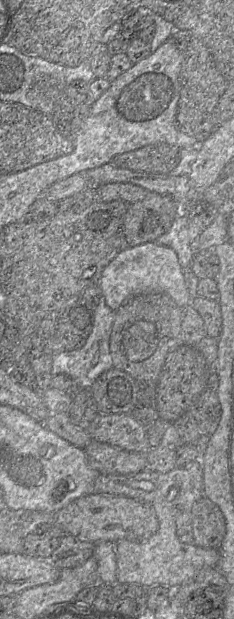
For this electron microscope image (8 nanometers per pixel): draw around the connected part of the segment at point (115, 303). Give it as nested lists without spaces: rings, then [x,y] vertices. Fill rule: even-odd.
[[[155,241],[127,247],[120,251],[104,268],[99,288],[106,304],[114,311],[118,310],[131,297],[143,293],[165,293],[181,308],[191,303],[184,270],[180,266],[176,252]]]

